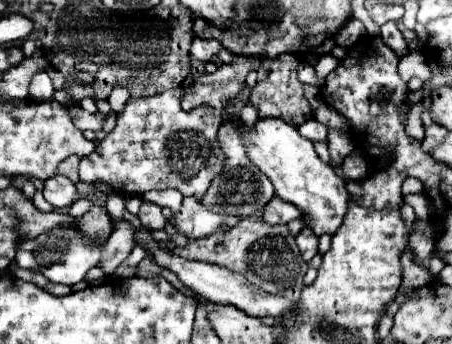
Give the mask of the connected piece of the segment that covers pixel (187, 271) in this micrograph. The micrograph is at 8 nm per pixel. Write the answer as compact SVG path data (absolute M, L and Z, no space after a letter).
M146 228L136 230L136 242L138 242L140 246L144 246L144 248L150 250L152 260L154 260L158 266L172 270L172 272L178 276L178 280L180 280L186 288L194 290L198 296L202 296L202 298L206 298L206 300L210 300L210 302L232 304L232 306L240 308L242 312L246 312L246 314L250 314L250 316L258 316L258 318L264 318L264 316L282 318L286 312L292 312L290 302L288 302L286 298L276 296L276 294L268 294L268 292L264 292L264 290L254 288L242 274L230 272L230 270L220 268L220 266L216 266L216 264L192 262L192 260L180 260L180 256L172 256L172 252L166 250L166 248L162 248L162 246L154 240L152 232L148 232Z

